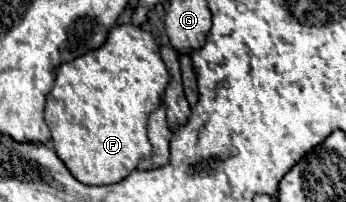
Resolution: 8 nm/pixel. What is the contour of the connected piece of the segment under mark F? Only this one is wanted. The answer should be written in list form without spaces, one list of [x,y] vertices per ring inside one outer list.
[[[135,24],[115,26],[101,48],[67,62],[57,70],[55,84],[45,104],[45,122],[51,130],[57,156],[79,182],[91,186],[121,182],[137,168],[139,160],[153,154],[153,146],[147,138],[147,120],[161,106],[161,96],[169,80],[171,74],[161,60],[153,34]]]

